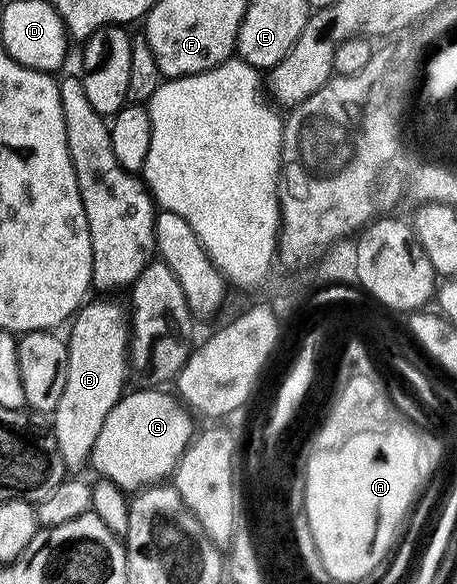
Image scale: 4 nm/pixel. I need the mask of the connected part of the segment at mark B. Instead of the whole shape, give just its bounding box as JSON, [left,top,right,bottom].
[51,301,131,468]

